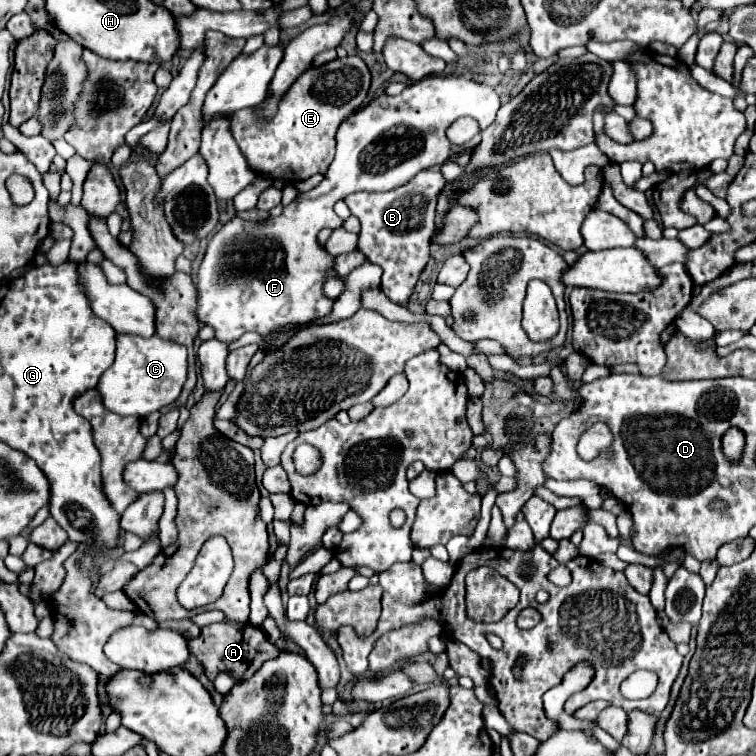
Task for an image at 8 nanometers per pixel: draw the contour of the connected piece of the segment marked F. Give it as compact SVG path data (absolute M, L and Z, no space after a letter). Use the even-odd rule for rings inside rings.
M431 75L431 77L425 77L425 79L421 79L421 81L417 81L417 83L409 85L409 87L405 87L399 95L381 93L381 95L375 97L371 103L367 103L365 107L361 107L359 111L355 111L353 115L349 115L349 119L345 119L345 121L341 123L339 131L337 131L337 153L335 153L335 159L333 159L329 171L325 173L325 179L323 179L317 187L313 187L313 189L307 191L307 193L299 193L299 195L295 197L295 201L291 201L291 203L283 209L283 213L281 213L279 217L269 217L269 219L265 219L265 221L243 221L243 219L237 219L237 217L235 217L235 219L227 221L227 223L209 239L205 257L203 257L203 261L201 261L201 265L199 265L199 271L197 271L197 311L195 311L197 321L199 321L201 325L213 327L215 337L221 339L221 343L233 343L235 339L239 339L239 337L241 337L243 333L247 333L247 331L255 331L255 333L259 333L259 335L267 335L267 333L271 333L271 329L275 329L275 327L279 327L279 325L287 325L287 323L307 323L307 321L325 317L325 315L331 311L333 301L323 295L321 285L323 285L323 281L325 281L325 271L327 271L329 267L333 267L333 255L329 255L327 251L323 251L323 249L317 245L317 233L319 233L321 229L325 229L325 227L337 229L337 227L343 225L343 219L333 211L335 201L339 201L339 199L343 199L343 197L347 197L349 193L355 193L355 191L389 191L389 189L395 189L395 187L407 183L415 173L445 163L447 159L451 159L453 153L459 153L461 149L467 149L467 145L469 145L469 147L477 145L477 143L481 141L481 131L493 123L495 113L499 111L499 105L501 105L501 103L499 103L499 95L497 95L491 87L487 87L487 85L469 81L469 79L465 79L465 77L439 77L439 75ZM463 115L469 115L469 117L473 117L473 119L479 123L479 133L477 133L467 145L461 147L461 145L451 143L451 141L447 139L445 131L447 131L447 127L449 127L455 119L459 119L459 117L463 117Z

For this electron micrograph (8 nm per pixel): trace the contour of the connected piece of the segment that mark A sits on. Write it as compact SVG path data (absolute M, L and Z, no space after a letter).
M213 623L201 629L201 633L193 639L189 639L189 653L197 657L197 661L203 665L205 675L209 681L215 681L219 673L227 673L235 679L235 683L241 683L253 675L267 659L273 659L281 653L277 645L269 641L269 637L259 629L251 625L239 625L239 623Z

